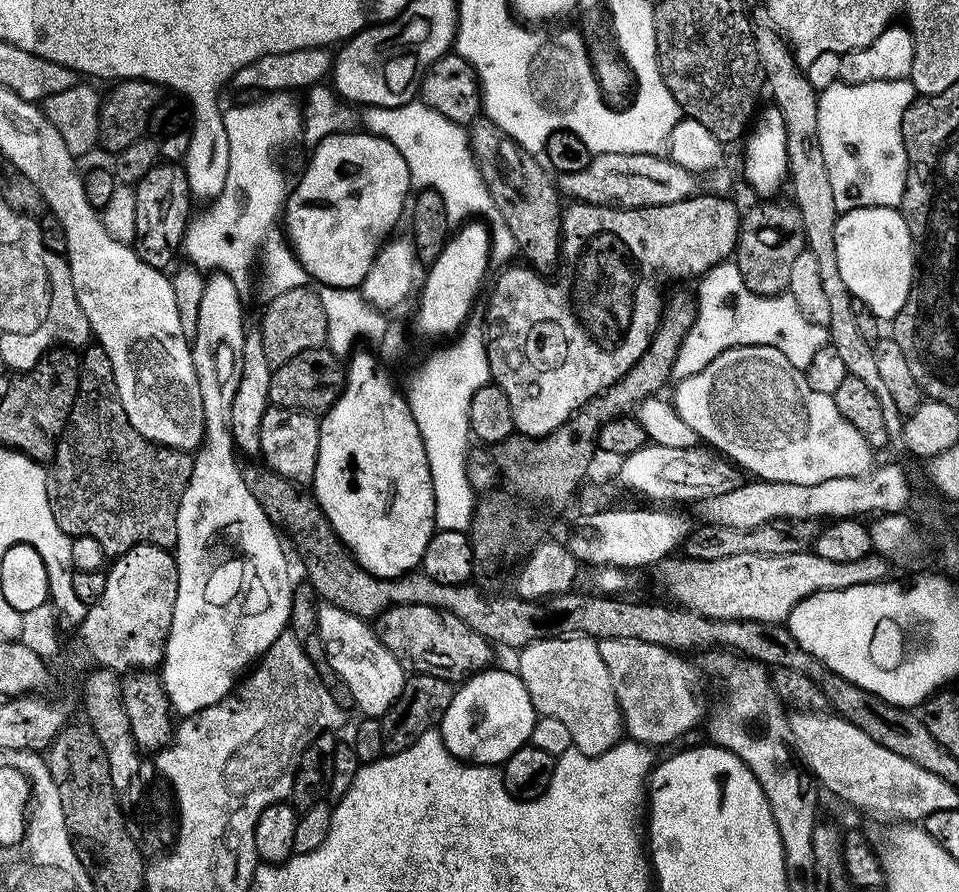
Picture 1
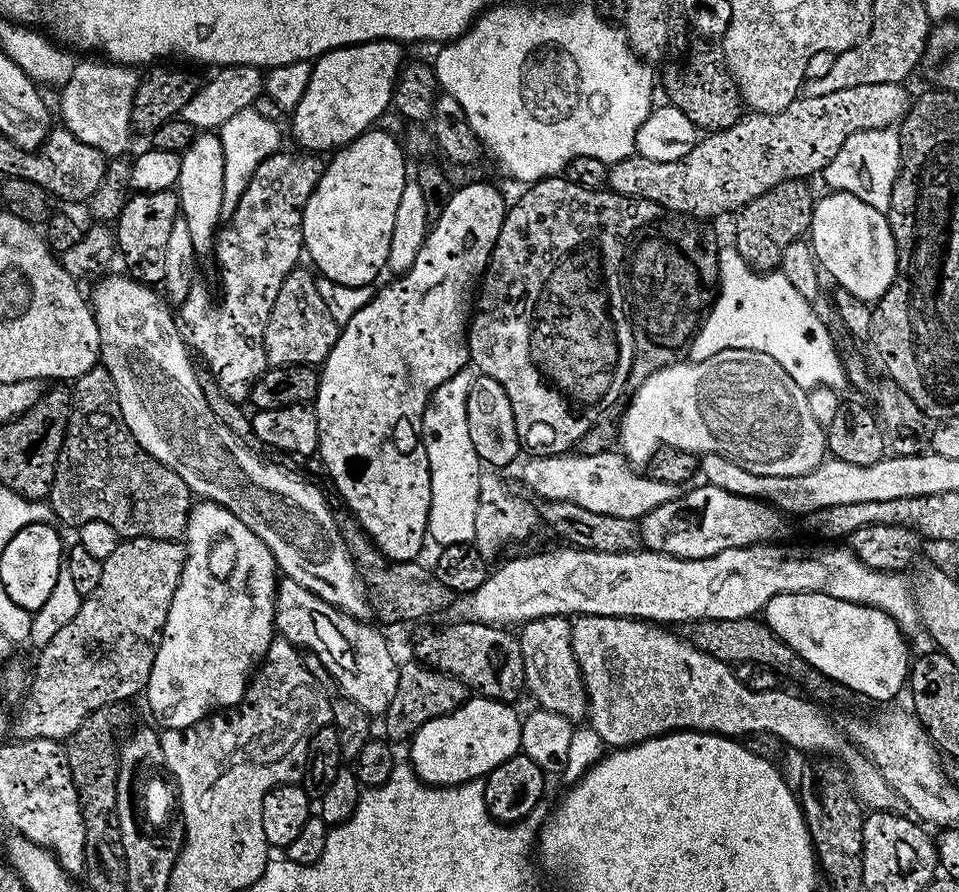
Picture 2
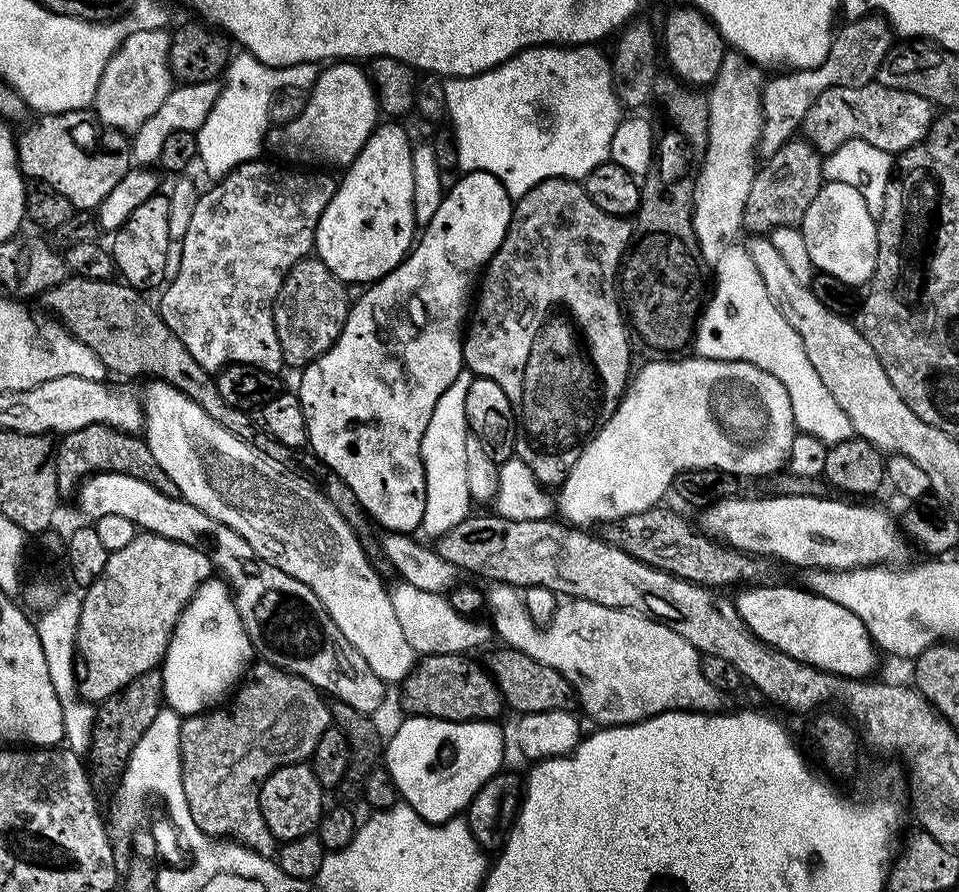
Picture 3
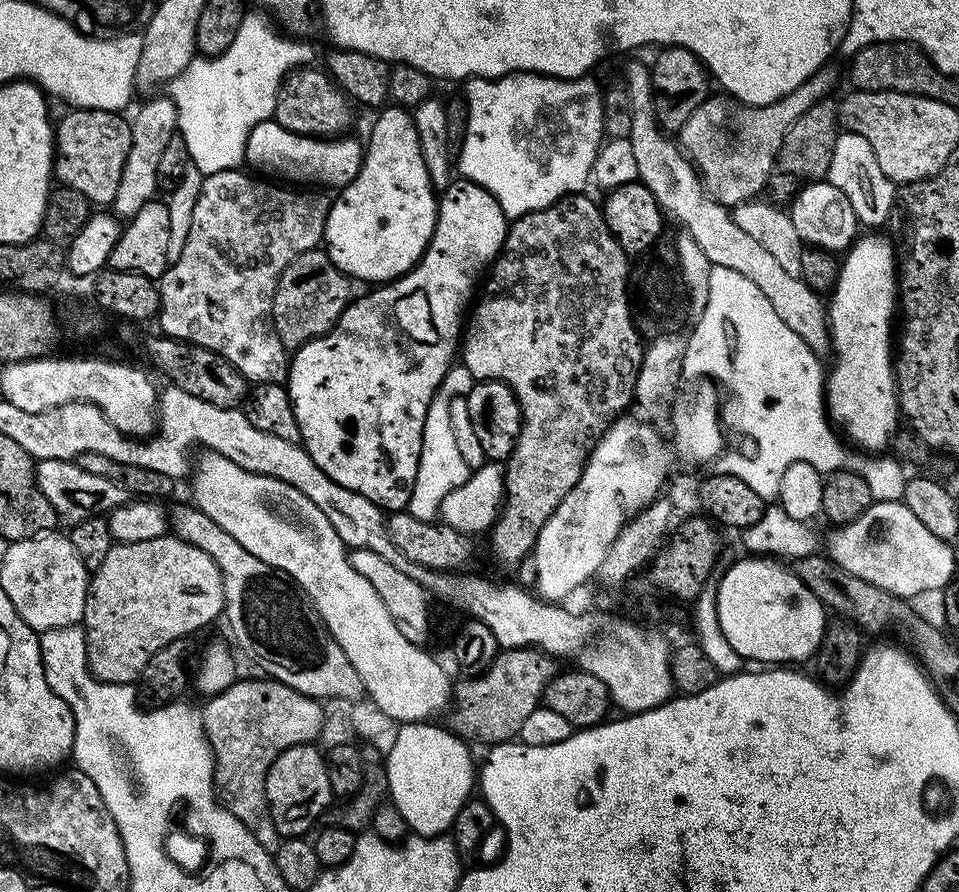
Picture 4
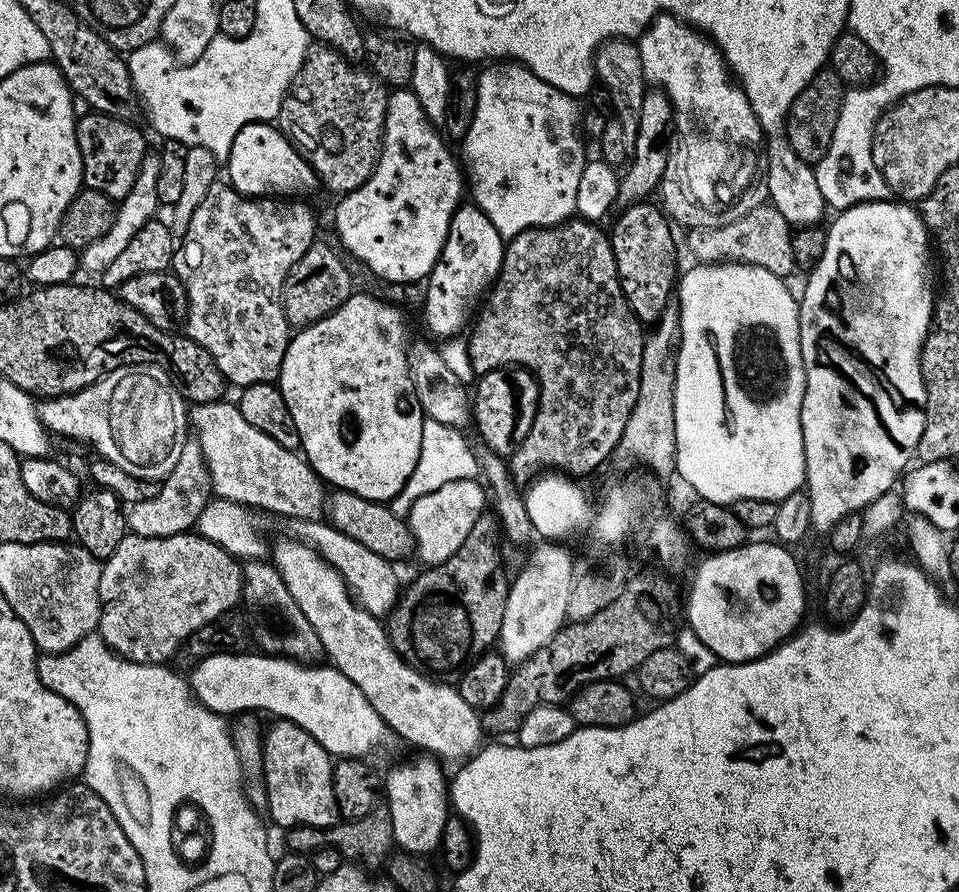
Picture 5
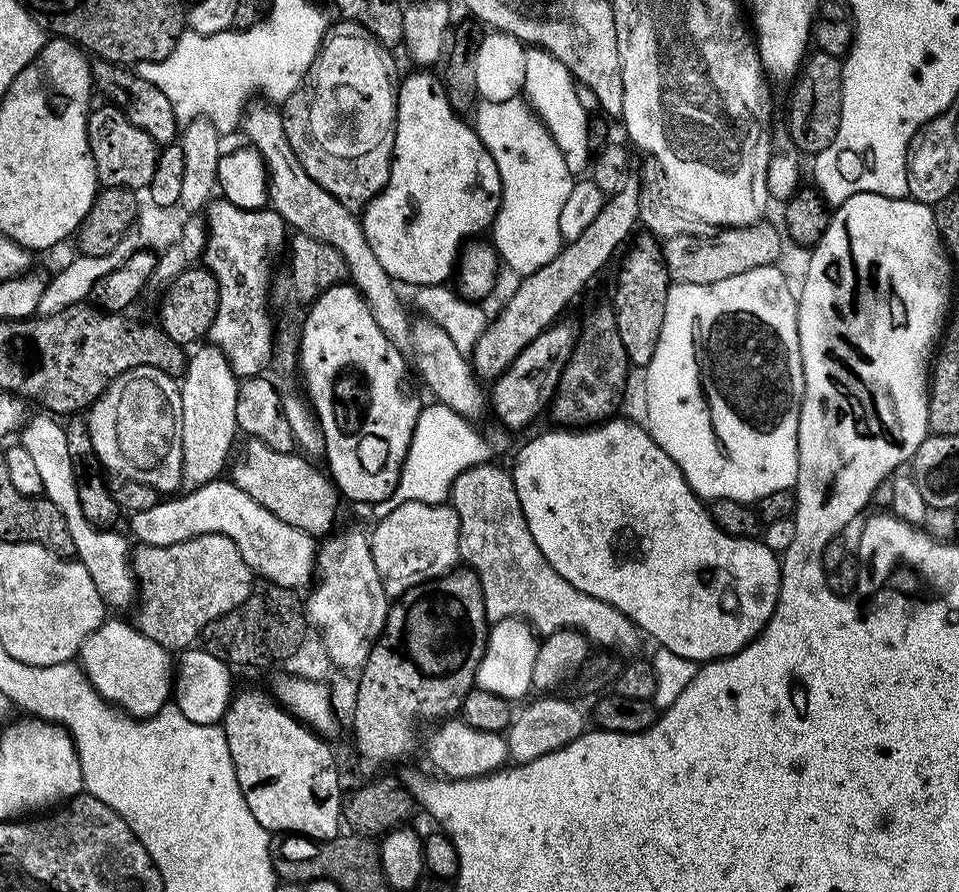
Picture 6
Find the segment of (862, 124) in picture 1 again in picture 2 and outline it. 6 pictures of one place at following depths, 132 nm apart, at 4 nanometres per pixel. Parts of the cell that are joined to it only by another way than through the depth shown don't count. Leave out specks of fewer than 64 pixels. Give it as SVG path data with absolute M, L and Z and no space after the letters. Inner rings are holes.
M895 127L862 130L850 134L842 142L842 150L834 154L822 173L822 179L834 192L849 192L854 198L862 198L874 210L887 213L892 206L892 191L896 175L900 173L900 134Z

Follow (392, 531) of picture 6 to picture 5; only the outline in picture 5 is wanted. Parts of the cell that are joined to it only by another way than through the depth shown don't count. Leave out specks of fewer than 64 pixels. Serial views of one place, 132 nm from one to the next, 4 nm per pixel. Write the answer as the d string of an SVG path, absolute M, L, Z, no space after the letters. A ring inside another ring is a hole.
M479 479L446 482L446 486L438 486L438 490L430 490L430 494L422 494L418 502L408 512L406 521L412 531L416 543L415 559L421 560L421 565L431 566L446 562L462 542L466 542L466 534L486 512L486 488Z

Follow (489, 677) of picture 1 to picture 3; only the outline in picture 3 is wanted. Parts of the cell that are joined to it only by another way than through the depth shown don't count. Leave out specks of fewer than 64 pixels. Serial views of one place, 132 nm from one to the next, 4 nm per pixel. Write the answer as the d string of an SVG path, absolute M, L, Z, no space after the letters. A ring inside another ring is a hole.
M408 716L396 728L396 733L392 737L387 737L386 747L382 752L382 760L388 769L390 778L394 782L399 799L403 803L409 804L421 818L428 824L445 824L447 820L455 820L467 809L468 803L478 794L478 790L491 776L496 775L505 767L504 764L504 732L499 728L499 723L491 720L467 720L466 722L454 722L453 720L439 720L429 716Z

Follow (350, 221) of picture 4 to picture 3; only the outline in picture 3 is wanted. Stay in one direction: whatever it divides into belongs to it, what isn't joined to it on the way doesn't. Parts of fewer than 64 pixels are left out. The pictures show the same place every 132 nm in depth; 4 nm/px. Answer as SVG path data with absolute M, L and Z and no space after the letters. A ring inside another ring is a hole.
M384 123L372 131L354 162L343 169L334 198L330 198L330 206L326 206L316 227L315 255L348 286L371 286L390 274L412 251L418 236L418 225L414 218L414 140L400 125L403 123Z

